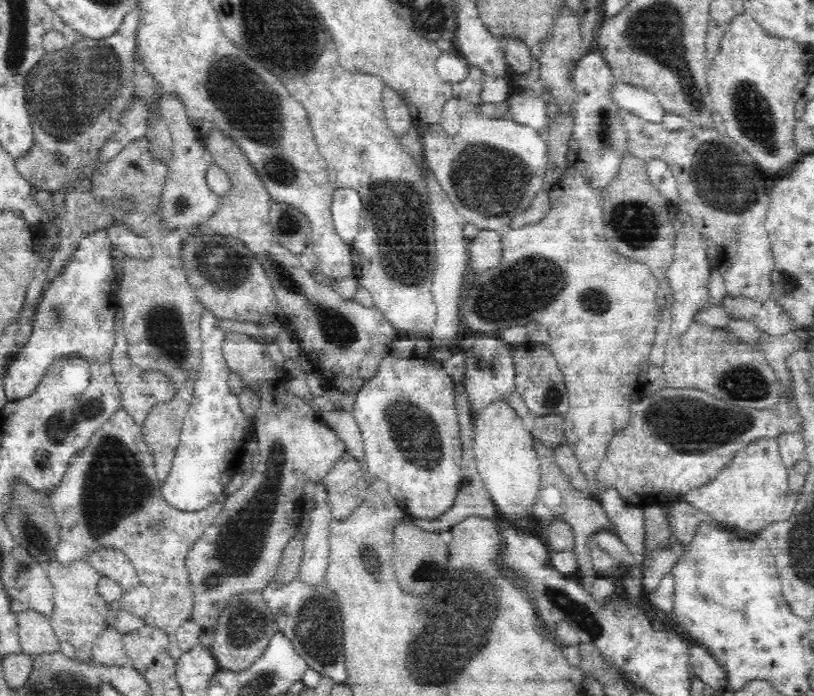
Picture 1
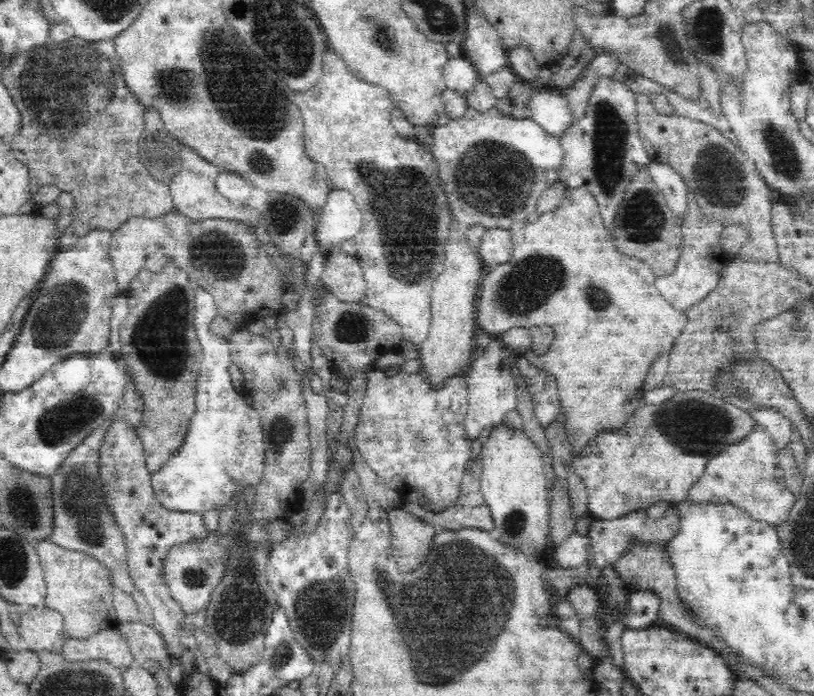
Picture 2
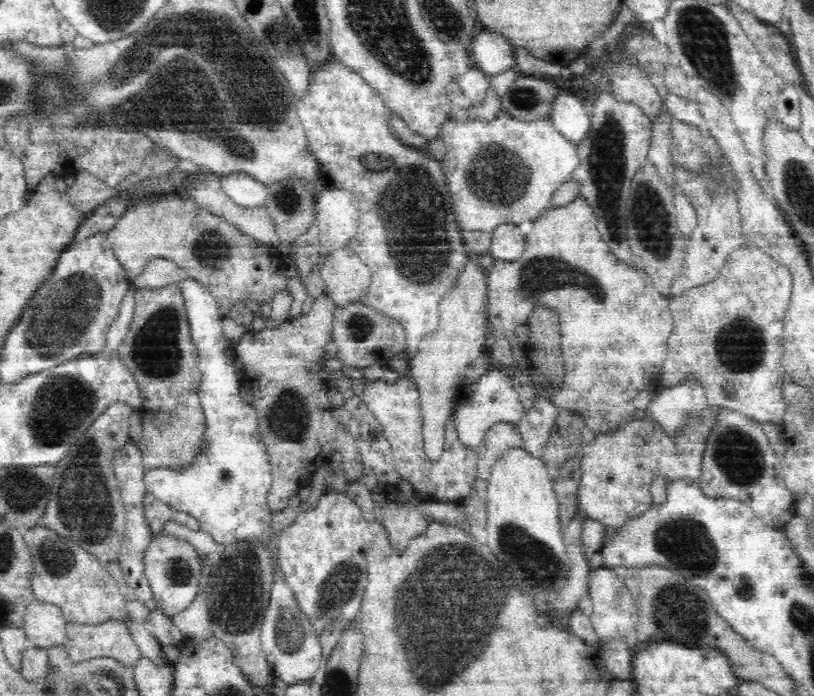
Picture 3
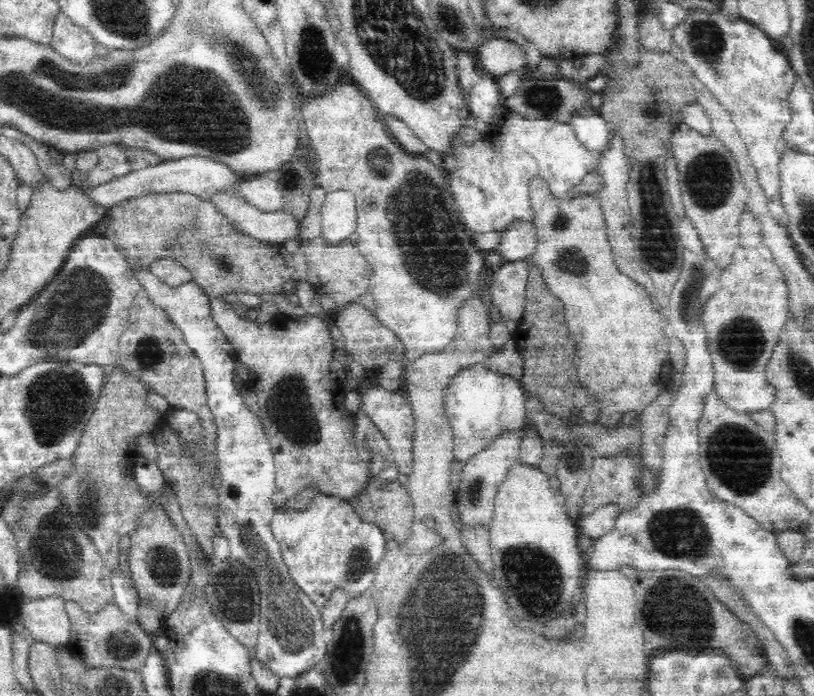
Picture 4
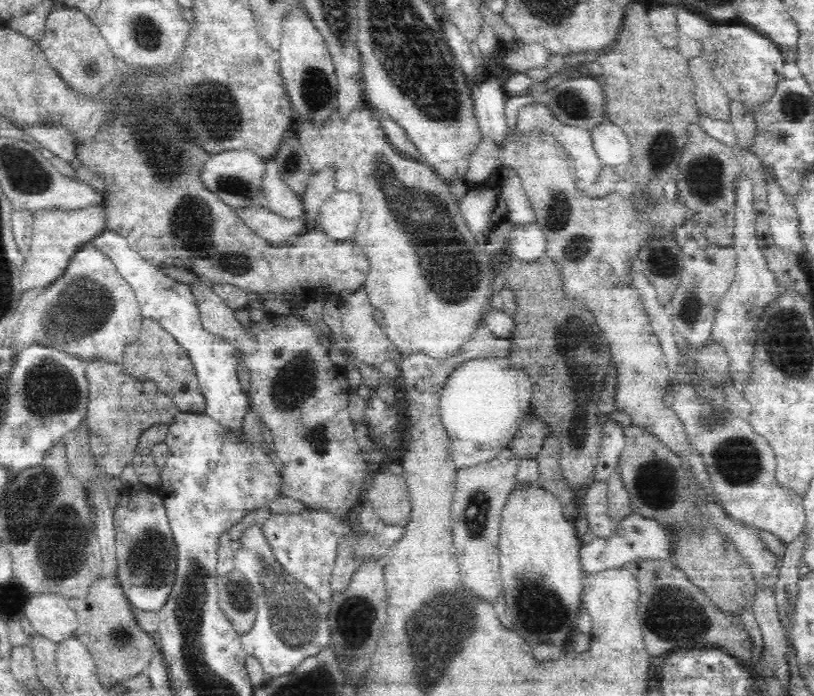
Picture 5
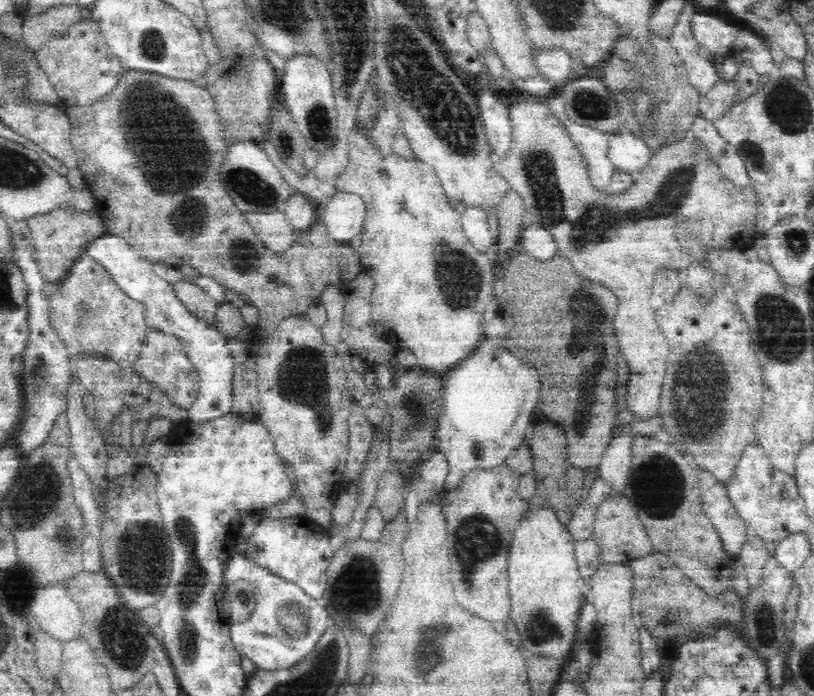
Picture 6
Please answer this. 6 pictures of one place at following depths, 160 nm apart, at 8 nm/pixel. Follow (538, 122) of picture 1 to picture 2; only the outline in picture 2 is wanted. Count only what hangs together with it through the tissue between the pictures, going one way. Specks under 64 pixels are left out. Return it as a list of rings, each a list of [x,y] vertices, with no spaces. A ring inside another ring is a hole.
[[[544,88],[533,96],[532,119],[539,122],[546,132],[564,136],[577,125],[565,92]]]

